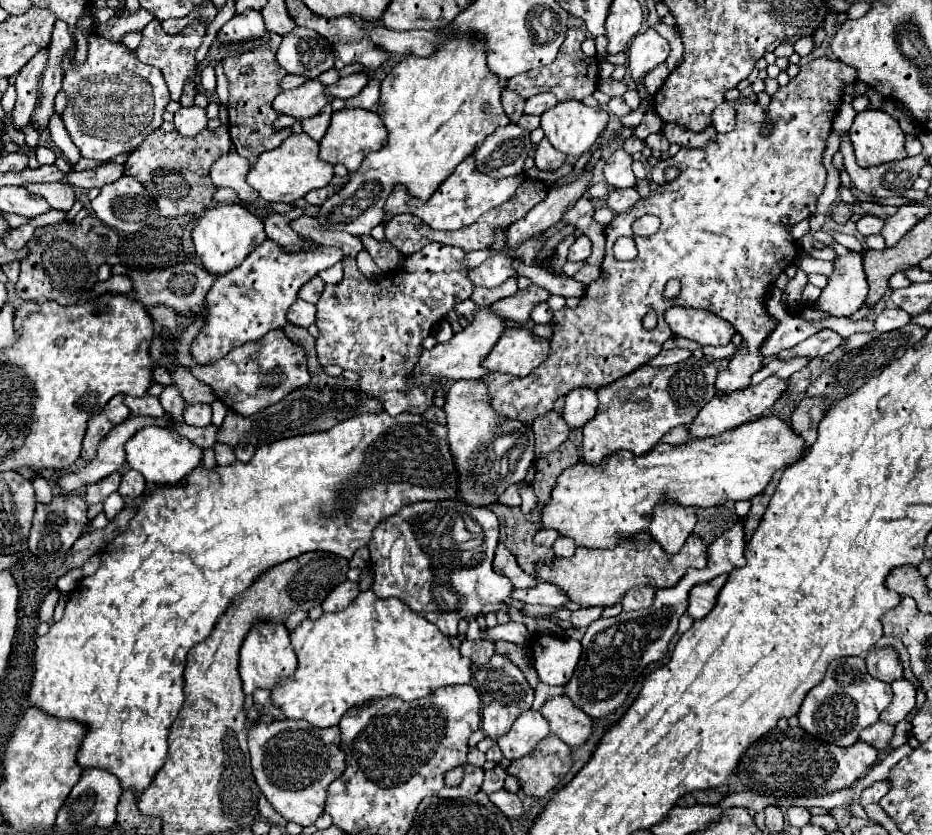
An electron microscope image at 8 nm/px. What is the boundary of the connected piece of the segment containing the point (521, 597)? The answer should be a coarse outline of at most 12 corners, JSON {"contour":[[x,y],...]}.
{"contour":[[544,581],[532,589],[514,589],[522,603],[562,607],[568,603],[562,589]]}

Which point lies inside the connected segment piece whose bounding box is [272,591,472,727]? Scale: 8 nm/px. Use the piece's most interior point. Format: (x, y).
(376, 647)

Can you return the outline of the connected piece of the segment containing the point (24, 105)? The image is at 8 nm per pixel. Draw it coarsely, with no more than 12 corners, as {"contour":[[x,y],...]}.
{"contour":[[48,47],[16,75],[14,125],[30,123]]}

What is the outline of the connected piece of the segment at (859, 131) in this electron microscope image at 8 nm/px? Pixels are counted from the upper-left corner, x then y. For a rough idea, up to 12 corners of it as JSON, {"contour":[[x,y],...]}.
{"contour":[[884,111],[858,113],[850,141],[860,167],[906,157],[904,131]]}

